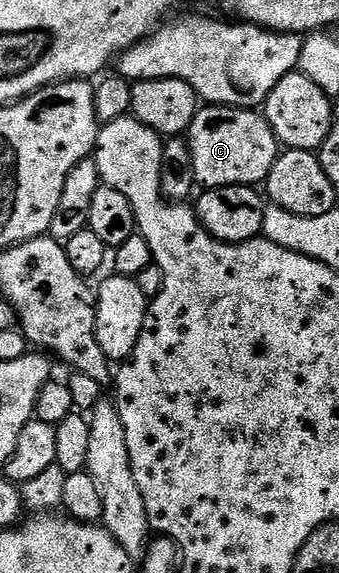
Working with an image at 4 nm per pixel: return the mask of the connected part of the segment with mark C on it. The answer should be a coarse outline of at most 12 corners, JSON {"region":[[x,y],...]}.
{"region":[[201,107],[187,130],[196,183],[263,185],[278,155],[267,119]]}

